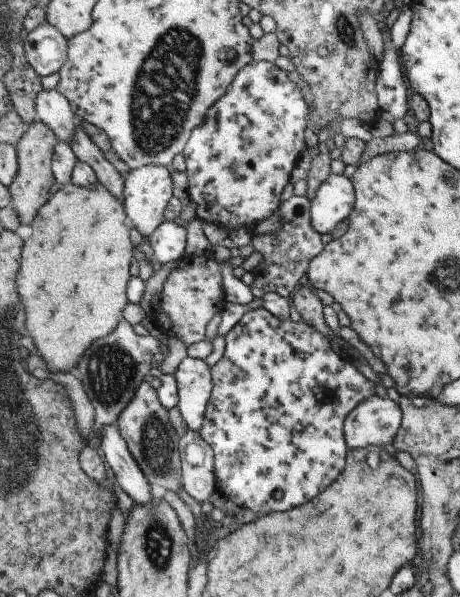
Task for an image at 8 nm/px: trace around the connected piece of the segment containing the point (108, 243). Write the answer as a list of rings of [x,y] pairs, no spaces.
[[[73,182],[63,185],[49,200],[40,208],[34,222],[32,223],[32,235],[24,242],[24,252],[21,257],[21,278],[18,277],[18,288],[21,286],[21,298],[27,306],[27,326],[29,334],[37,342],[36,348],[43,354],[47,364],[52,371],[75,371],[76,366],[81,362],[79,358],[83,352],[99,338],[111,334],[123,320],[123,310],[127,306],[128,284],[131,282],[131,264],[133,264],[133,242],[131,242],[131,227],[124,202],[117,198],[106,186],[95,183],[84,187]]]

